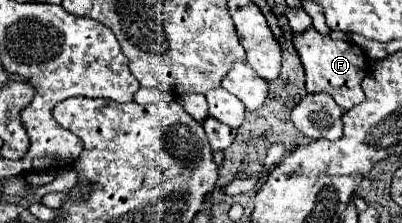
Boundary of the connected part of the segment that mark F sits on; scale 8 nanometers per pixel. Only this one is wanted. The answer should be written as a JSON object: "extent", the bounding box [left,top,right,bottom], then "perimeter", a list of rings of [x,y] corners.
{"extent":[292,28,368,112],"perimeter":[[[314,28],[292,34],[292,46],[298,52],[300,62],[304,66],[308,94],[318,94],[318,92],[330,94],[338,102],[338,106],[342,106],[344,112],[366,100],[360,82],[368,72],[368,58],[362,48],[358,48],[348,40],[334,40],[328,34],[316,32]]]}

